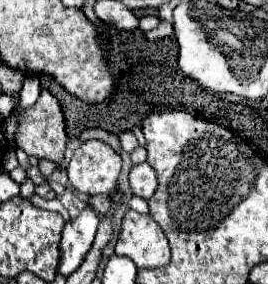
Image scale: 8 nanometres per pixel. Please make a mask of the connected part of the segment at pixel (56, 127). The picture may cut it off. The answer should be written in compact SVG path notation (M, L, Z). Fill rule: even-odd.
M41 91L37 103L23 113L21 127L17 131L17 147L29 157L47 159L63 169L63 155L67 149L65 117L59 101L49 93Z

